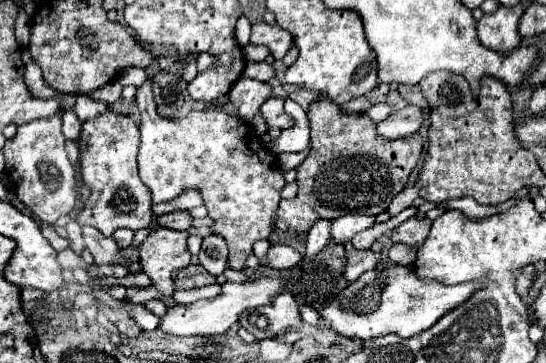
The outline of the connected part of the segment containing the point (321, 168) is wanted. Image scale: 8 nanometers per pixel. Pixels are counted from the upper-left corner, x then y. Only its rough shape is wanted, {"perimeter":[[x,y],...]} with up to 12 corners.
{"perimeter":[[321,96],[311,154],[275,230],[379,214],[425,140],[387,140],[365,114]]}

